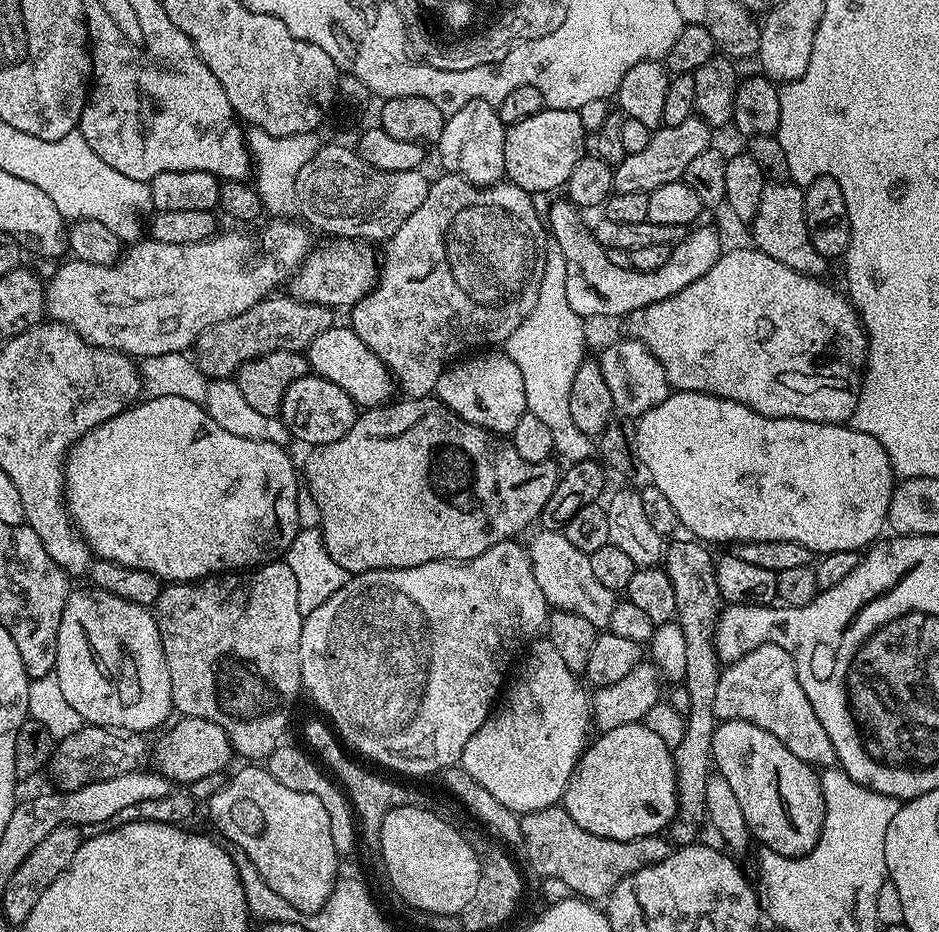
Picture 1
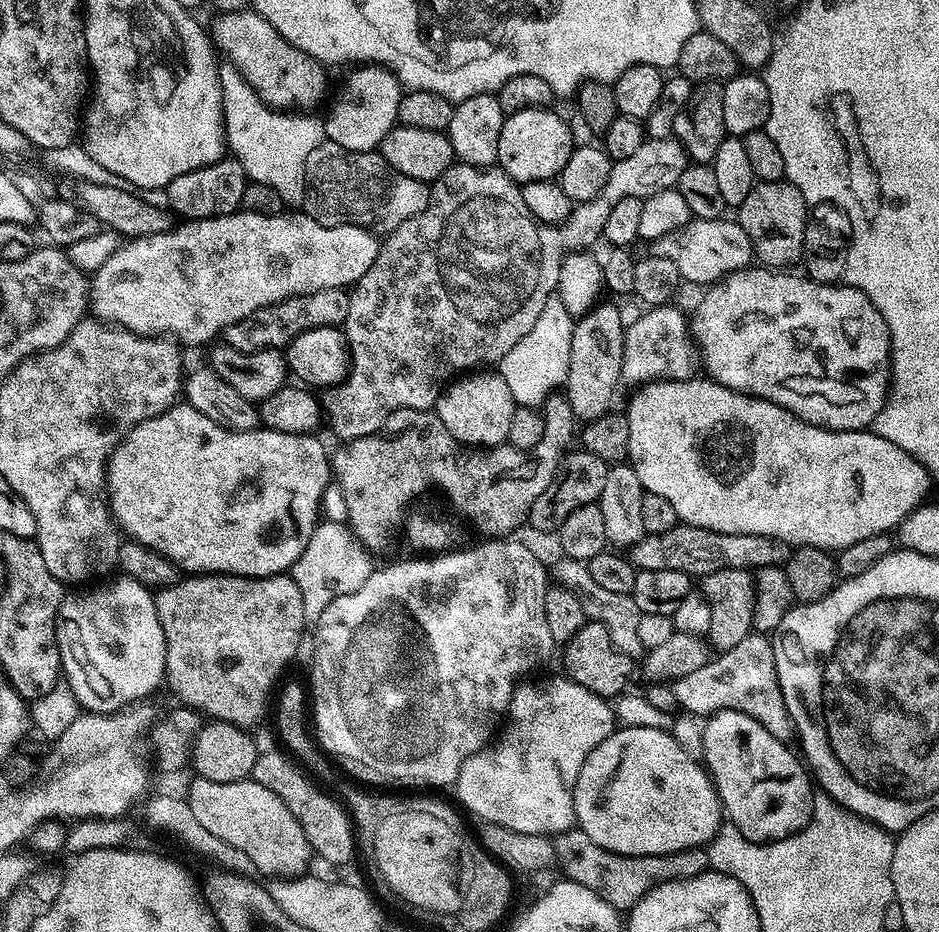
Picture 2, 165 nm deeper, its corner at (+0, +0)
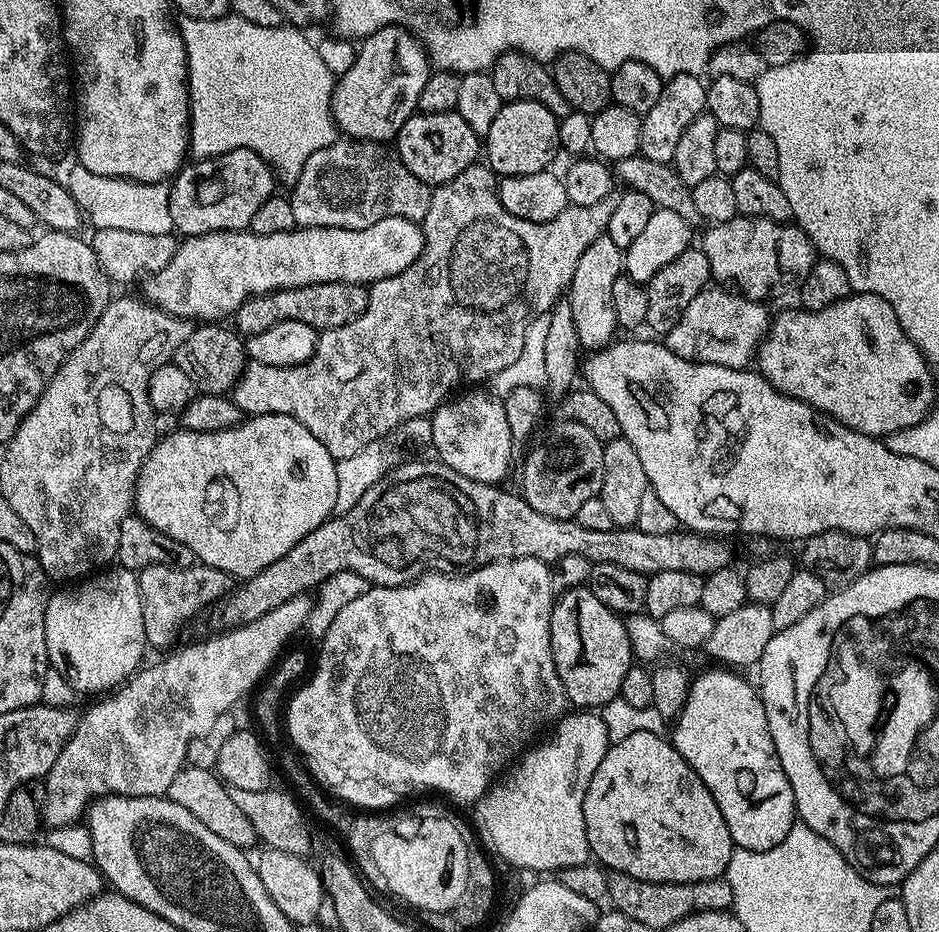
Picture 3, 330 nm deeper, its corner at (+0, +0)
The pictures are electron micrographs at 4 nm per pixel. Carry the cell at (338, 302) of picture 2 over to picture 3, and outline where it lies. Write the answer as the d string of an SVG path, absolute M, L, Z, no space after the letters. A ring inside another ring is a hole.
M322 282L307 284L301 288L267 292L261 296L249 296L246 302L242 302L242 306L234 317L234 328L244 338L262 334L262 330L270 330L270 326L278 326L278 322L287 320L306 322L306 326L317 330L337 328L358 318L358 314L366 310L367 301L368 288L365 285L350 282Z

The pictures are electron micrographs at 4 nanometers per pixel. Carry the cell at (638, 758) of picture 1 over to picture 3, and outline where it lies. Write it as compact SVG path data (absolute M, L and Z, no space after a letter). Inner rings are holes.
M659 732L630 734L630 738L622 738L609 747L606 758L602 758L598 770L594 770L594 778L590 778L584 799L584 817L589 853L605 869L642 882L689 884L721 879L728 871L734 851L726 818L722 818L714 794L710 794L706 782L694 774L686 758L678 754L671 739Z

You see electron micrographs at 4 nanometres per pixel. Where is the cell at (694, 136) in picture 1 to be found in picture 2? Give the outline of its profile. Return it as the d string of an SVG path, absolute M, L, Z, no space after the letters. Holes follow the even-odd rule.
M646 138L642 142L642 146L638 146L638 150L634 154L630 154L630 158L613 160L610 178L606 178L606 186L602 186L600 193L594 198L590 198L590 202L575 205L567 220L559 226L540 223L535 214L526 206L520 193L521 185L509 176L502 175L499 167L493 166L485 170L469 164L453 163L452 167L447 168L437 180L431 181L426 210L422 210L422 214L414 214L414 218L402 222L402 226L387 233L378 250L378 258L374 258L374 266L370 266L370 270L366 270L366 274L362 274L362 278L357 284L351 285L350 310L342 325L342 335L346 341L350 361L347 375L340 383L333 384L331 388L327 389L323 393L324 398L322 396L322 412L325 417L328 415L328 424L332 427L333 434L337 436L337 441L347 442L374 434L386 422L386 418L390 414L403 408L431 409L453 378L459 377L469 370L480 370L485 366L499 365L500 360L506 358L506 354L510 354L510 350L514 350L514 346L518 346L518 342L522 342L522 338L526 338L526 333L534 326L538 314L542 314L542 306L546 306L548 299L559 289L560 271L566 257L569 254L579 253L581 250L591 249L588 247L596 239L599 241L603 237L606 217L610 214L610 210L614 210L616 203L622 198L631 196L643 198L650 194L658 194L658 190L676 187L680 181L682 170L688 167L689 163L688 153L675 138L667 140Z

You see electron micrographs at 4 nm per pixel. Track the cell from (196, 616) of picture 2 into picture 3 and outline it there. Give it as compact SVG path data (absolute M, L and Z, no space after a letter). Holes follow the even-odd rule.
M199 562L190 568L150 566L139 569L140 593L142 594L142 626L144 638L156 648L171 649L177 643L176 631L195 614L199 608L207 609L229 591L230 578L217 568Z

